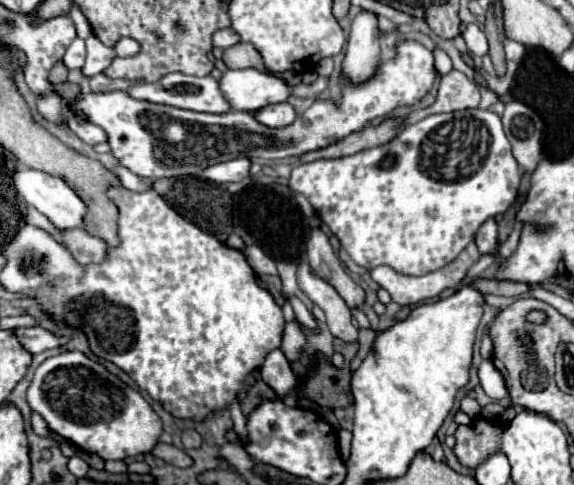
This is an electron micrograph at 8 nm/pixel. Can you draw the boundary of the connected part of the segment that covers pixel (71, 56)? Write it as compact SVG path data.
M76 38L70 48L66 50L64 58L62 58L62 64L68 68L68 70L74 70L74 68L82 68L84 66L84 58L86 58L86 48L84 48L84 40L82 38Z

